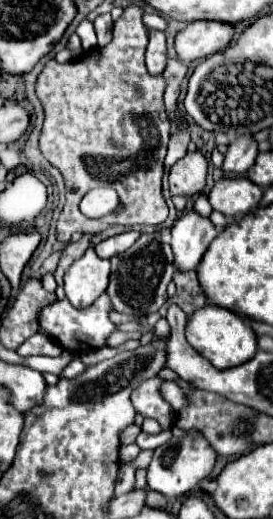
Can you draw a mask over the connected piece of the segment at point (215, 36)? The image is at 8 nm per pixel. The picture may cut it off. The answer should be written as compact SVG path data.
M199 20L187 24L177 38L175 38L175 50L179 58L189 64L191 60L207 58L211 54L217 54L225 50L235 34L233 24L217 22L217 20Z

